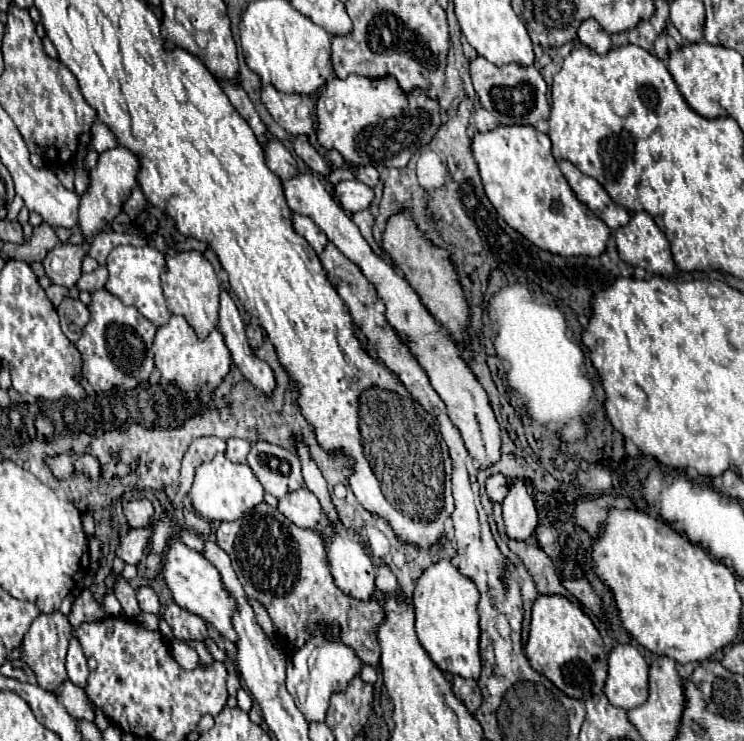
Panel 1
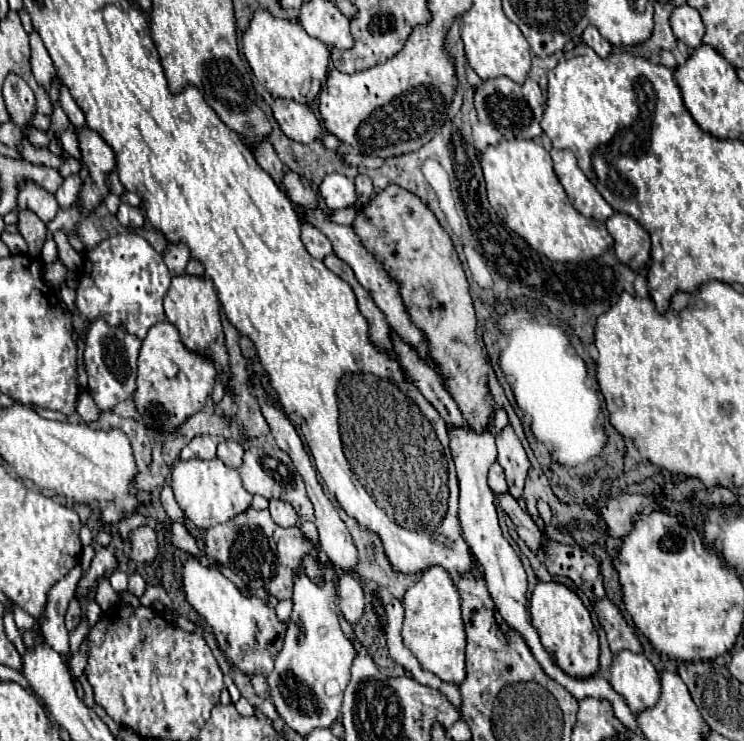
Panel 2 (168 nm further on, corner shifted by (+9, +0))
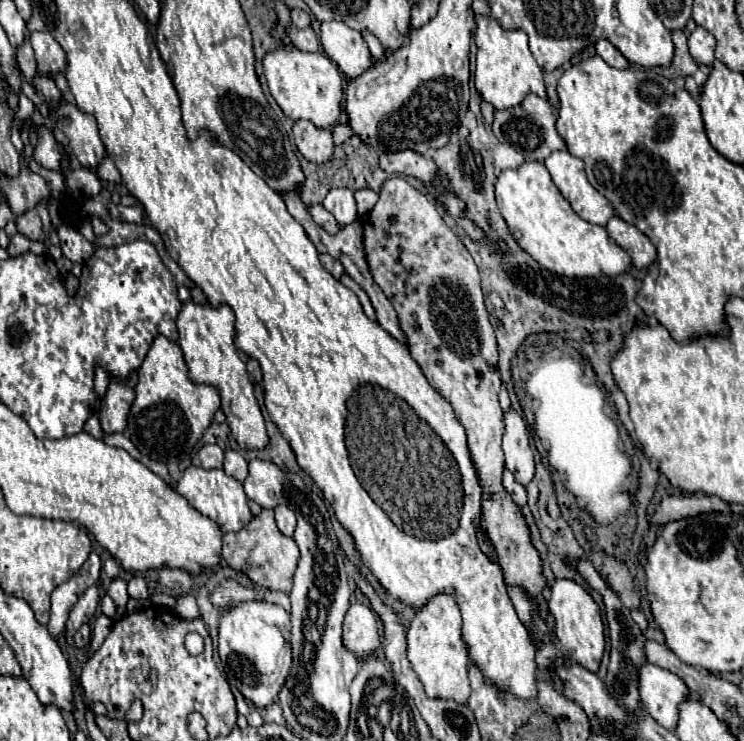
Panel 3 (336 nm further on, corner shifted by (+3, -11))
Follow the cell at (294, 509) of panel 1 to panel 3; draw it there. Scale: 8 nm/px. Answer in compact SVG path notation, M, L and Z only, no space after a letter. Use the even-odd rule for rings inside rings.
M287 505L275 507L275 521L277 521L277 527L279 527L279 531L283 535L293 537L293 531L295 531L295 513Z

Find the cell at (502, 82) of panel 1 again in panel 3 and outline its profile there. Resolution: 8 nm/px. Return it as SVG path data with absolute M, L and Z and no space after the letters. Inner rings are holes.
M527 95L519 107L495 111L493 133L501 143L507 143L507 145L515 147L517 151L521 151L527 157L527 161L539 161L541 163L543 159L547 159L547 155L551 155L551 151L565 149L565 141L557 133L555 121L557 121L557 117L545 99L541 99L537 95Z

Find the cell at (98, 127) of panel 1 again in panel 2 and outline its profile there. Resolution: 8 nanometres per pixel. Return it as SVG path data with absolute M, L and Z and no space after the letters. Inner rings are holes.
M61 86L61 98L59 98L59 104L61 104L61 108L65 110L65 114L69 116L69 122L71 122L77 130L81 130L81 128L87 126L87 120L85 120L81 108L79 108L77 102L71 98L71 94L69 94L69 90L67 90L65 86Z

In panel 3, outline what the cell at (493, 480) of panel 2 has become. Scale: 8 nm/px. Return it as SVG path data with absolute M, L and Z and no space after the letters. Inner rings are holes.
M505 471L505 473L503 473L503 485L505 485L505 489L511 493L513 501L515 501L519 507L523 507L523 505L527 503L527 491L525 491L525 487L523 487L521 483L515 481L515 477L513 477L511 471Z

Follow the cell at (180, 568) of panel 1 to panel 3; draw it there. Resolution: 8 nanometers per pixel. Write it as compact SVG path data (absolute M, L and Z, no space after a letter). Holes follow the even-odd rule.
M245 601L231 607L219 625L219 655L225 675L245 699L257 707L269 707L291 671L291 621L289 613L275 603Z

